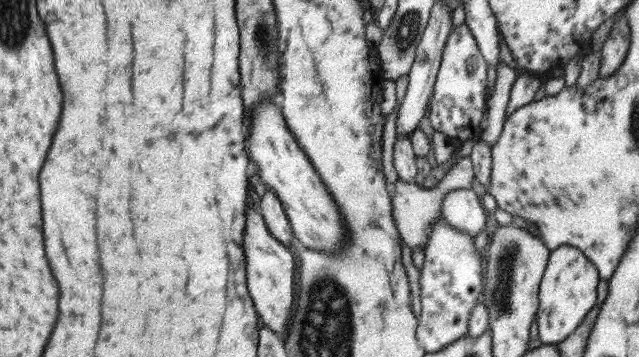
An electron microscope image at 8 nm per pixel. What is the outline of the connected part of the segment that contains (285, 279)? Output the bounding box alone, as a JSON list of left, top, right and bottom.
[242,208,295,341]

